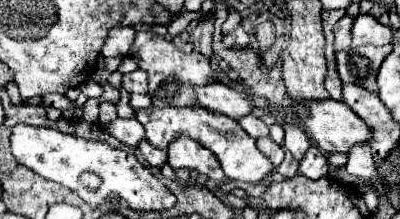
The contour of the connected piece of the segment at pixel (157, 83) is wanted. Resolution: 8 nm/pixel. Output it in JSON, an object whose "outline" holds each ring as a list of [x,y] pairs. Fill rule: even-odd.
{"outline":[[[137,32],[135,42],[127,54],[135,60],[135,64],[147,72],[149,76],[149,94],[155,106],[193,106],[197,104],[193,86],[207,84],[207,76],[211,74],[209,60],[201,52],[183,52],[167,42],[165,38],[157,36],[155,32]]]}

